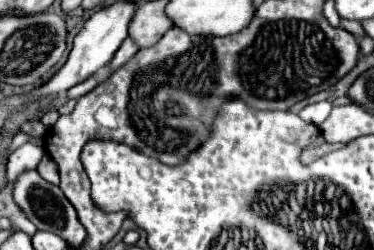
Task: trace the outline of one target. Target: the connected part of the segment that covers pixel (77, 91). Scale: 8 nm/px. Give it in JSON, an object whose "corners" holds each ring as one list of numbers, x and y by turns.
{"corners":[[92,76,92,78,88,78,87,80,70,88,67,91,66,96,69,99,76,99,77,100,78,98,80,98,84,94,90,92,90,90,92,90,92,88,94,88,94,86,96,86,96,84,98,84,98,80,96,80,96,78,94,78,94,76]]}

